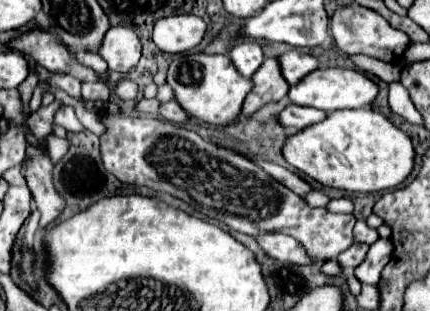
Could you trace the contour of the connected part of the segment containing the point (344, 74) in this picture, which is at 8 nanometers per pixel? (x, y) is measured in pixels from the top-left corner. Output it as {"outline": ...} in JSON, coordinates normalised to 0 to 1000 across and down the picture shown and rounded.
{"outline":[[[737,219],[733,232],[719,232],[705,257],[695,257],[695,270],[677,277],[667,302],[677,334],[723,341],[751,360],[774,360],[793,347],[840,347],[863,334],[872,309],[877,309],[877,270],[863,264],[853,244],[835,238],[830,225],[812,219]]]}

